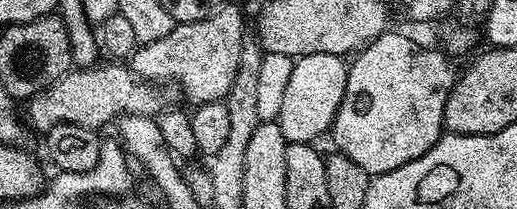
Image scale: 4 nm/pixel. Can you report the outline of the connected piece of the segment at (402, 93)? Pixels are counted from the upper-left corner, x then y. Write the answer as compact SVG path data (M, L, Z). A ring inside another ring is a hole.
M382 32L348 65L346 92L331 127L332 147L363 166L370 177L427 154L445 127L445 107L455 79L448 59L444 51L420 48L401 32Z

